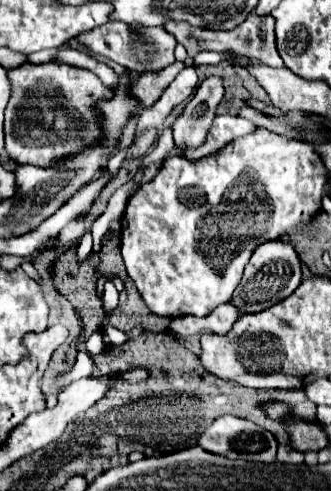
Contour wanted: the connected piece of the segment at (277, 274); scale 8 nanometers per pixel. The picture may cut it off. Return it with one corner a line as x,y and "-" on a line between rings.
285,241
263,243
253,251
253,255
245,267
243,279
235,287
229,303
241,313
259,313
259,311
265,311
265,309
277,305
283,299
287,299
297,289
299,283
301,283
301,261
299,261
295,249

